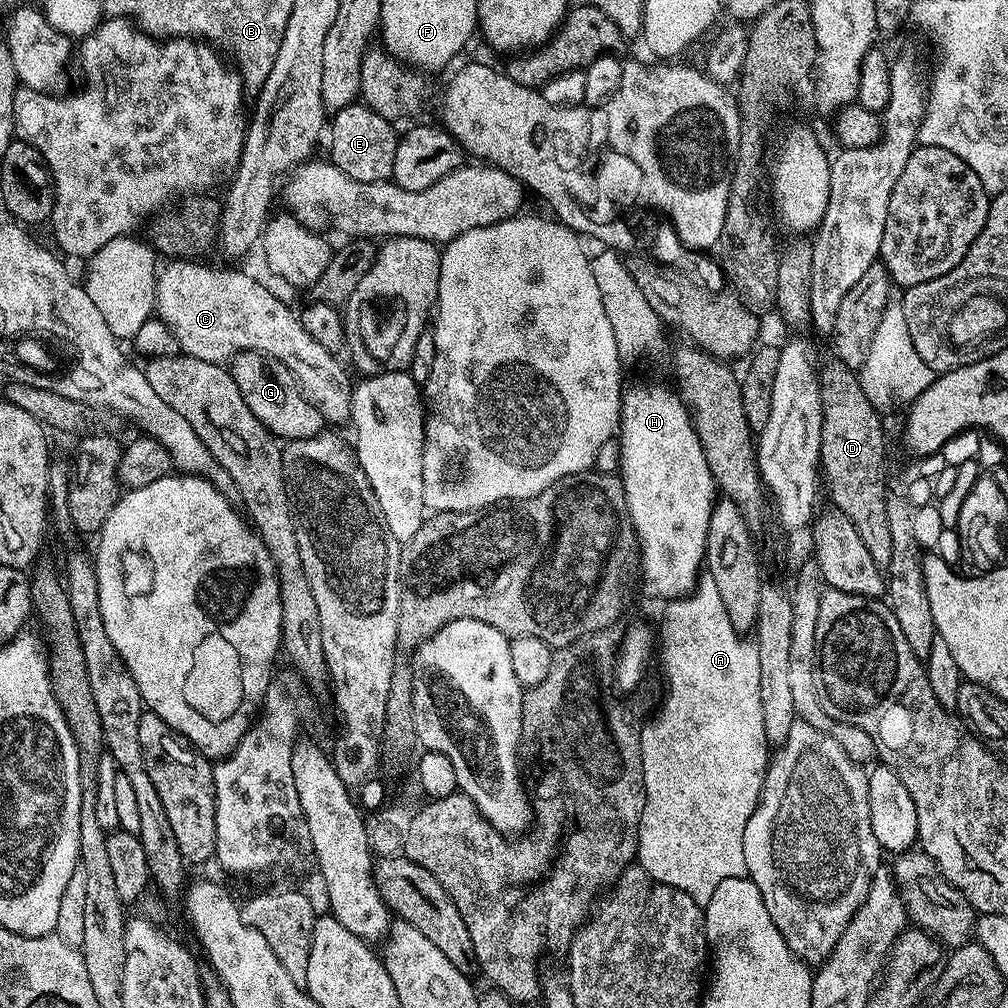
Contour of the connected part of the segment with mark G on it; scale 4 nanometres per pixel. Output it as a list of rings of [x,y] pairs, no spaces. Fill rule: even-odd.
[[[237,351],[230,361],[230,371],[234,382],[238,382],[238,390],[242,390],[242,398],[246,398],[246,406],[250,406],[254,418],[258,418],[273,436],[284,442],[309,440],[325,431],[323,414],[304,397],[290,370],[273,356]]]

